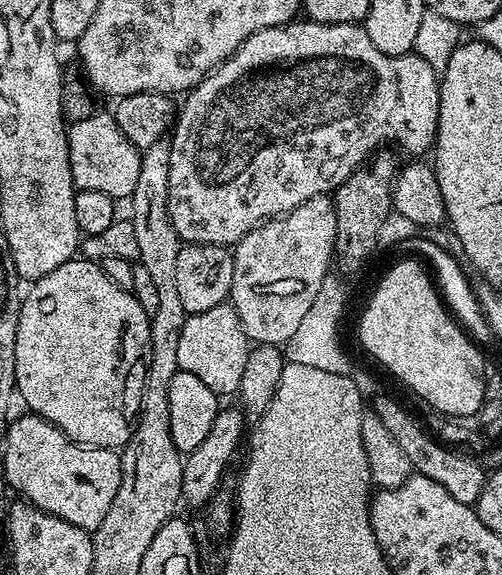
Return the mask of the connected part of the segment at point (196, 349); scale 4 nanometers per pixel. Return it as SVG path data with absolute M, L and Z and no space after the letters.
M224 302L213 306L213 310L192 312L186 317L181 328L177 362L180 372L201 378L201 382L205 382L205 386L209 386L215 396L234 397L245 374L248 351L249 341L241 326L241 318L237 318L237 310L230 302Z

